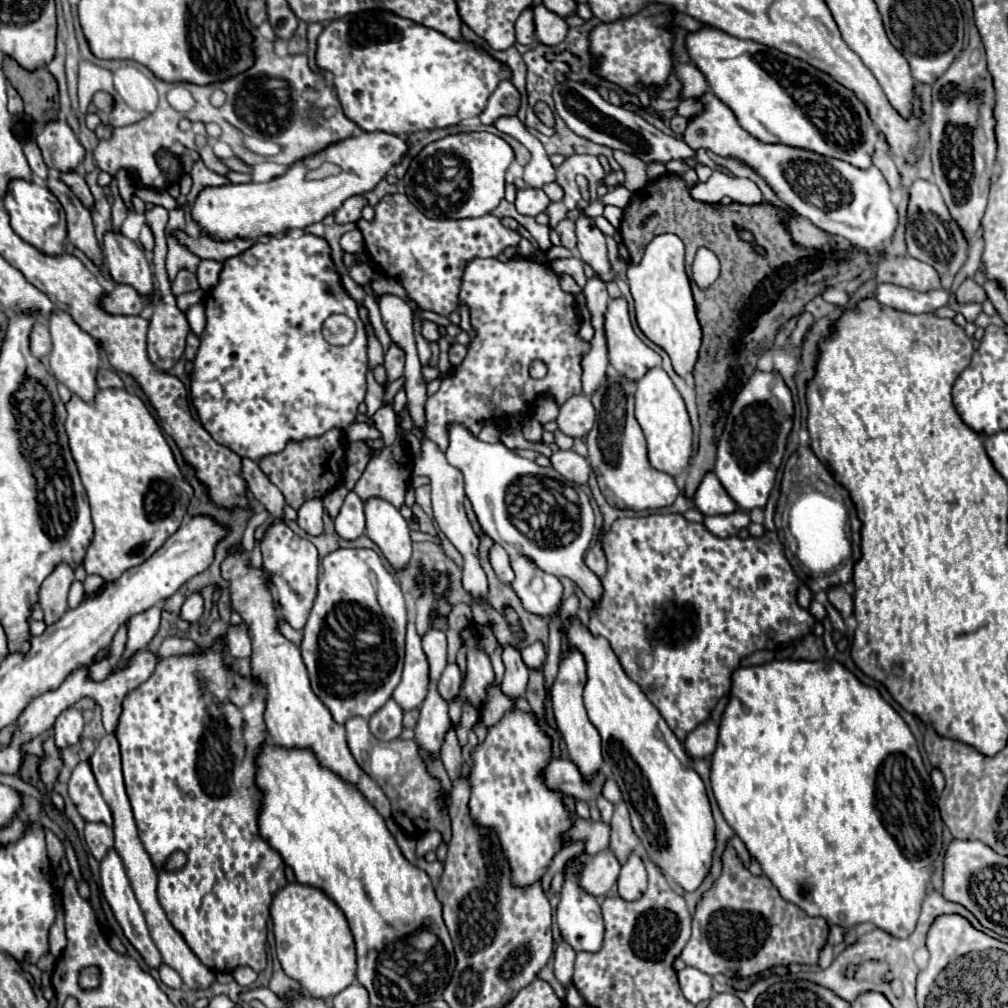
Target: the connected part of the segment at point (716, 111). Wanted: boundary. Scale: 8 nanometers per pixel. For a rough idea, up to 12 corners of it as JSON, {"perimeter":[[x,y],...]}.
{"perimeter":[[711,91],[685,143],[755,167],[781,203],[881,251],[899,213],[879,169],[763,145]]}

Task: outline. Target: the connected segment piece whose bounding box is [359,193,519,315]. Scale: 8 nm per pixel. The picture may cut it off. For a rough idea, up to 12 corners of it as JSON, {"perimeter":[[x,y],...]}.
{"perimeter":[[405,193],[363,231],[419,309],[451,315],[469,261],[517,247],[491,213],[435,221]]}

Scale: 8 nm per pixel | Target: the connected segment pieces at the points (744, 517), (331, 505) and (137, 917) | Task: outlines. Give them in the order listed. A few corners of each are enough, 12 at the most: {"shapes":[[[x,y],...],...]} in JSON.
{"shapes":[[[745,511],[703,517],[715,537],[737,535],[751,519]],[[343,485],[323,497],[325,509],[337,517],[347,491]],[[115,849],[99,863],[101,889],[125,937],[149,967],[161,965],[125,865]]]}

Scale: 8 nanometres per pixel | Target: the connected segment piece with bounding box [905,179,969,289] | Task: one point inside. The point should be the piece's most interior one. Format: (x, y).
(933, 235)

